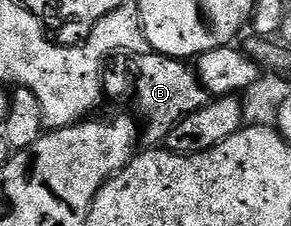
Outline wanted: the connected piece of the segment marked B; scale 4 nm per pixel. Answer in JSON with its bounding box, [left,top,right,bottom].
[104,51,212,146]

